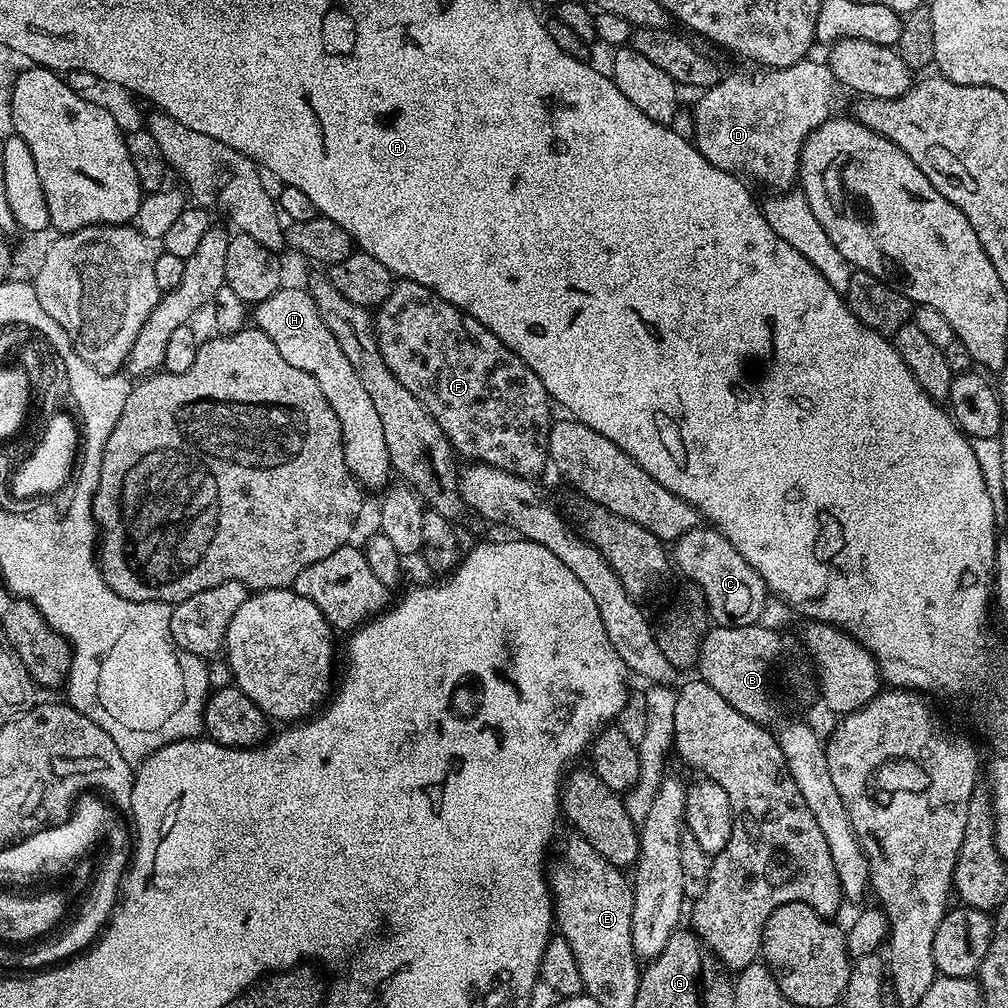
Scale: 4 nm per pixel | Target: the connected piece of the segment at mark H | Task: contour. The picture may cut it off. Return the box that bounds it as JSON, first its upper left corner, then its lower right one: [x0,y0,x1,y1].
[255,286,393,489]

